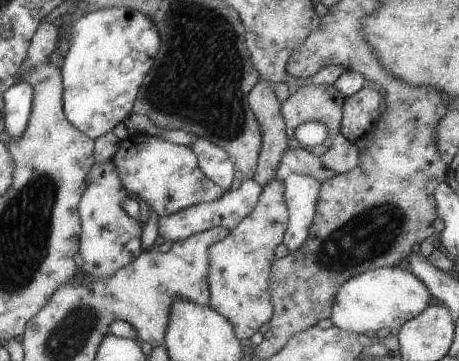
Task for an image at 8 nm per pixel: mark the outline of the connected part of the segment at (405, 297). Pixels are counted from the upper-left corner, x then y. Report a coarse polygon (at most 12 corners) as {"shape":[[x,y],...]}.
{"shape":[[396,265],[365,271],[332,300],[330,322],[399,330],[431,294]]}

